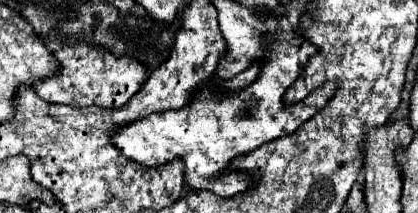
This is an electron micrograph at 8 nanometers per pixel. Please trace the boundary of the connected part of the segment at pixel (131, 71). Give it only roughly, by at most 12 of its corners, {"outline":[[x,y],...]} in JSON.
{"outline":[[93,43],[53,53],[61,75],[35,83],[49,103],[125,105],[147,79],[133,55]]}

